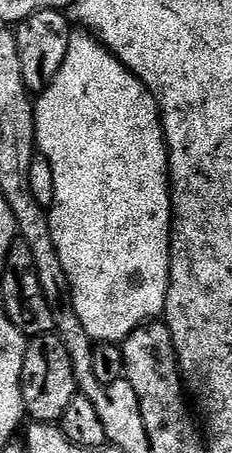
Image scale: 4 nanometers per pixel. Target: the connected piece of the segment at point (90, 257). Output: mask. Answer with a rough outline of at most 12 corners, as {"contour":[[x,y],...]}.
{"contour":[[72,31],[35,100],[47,221],[91,342],[167,311],[151,91]]}

